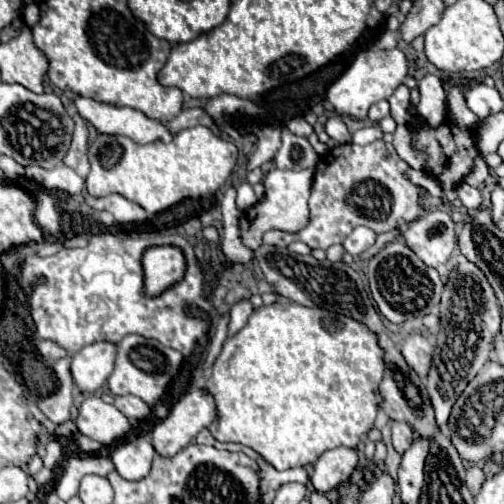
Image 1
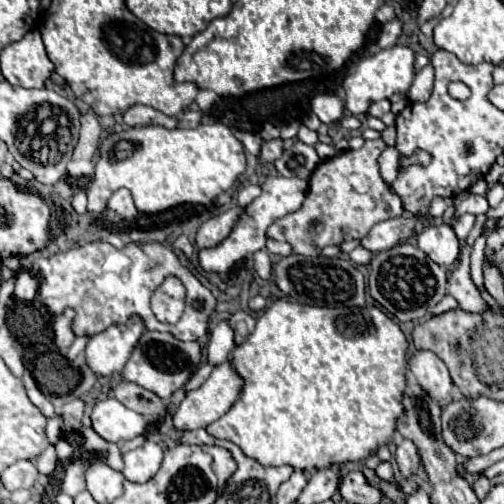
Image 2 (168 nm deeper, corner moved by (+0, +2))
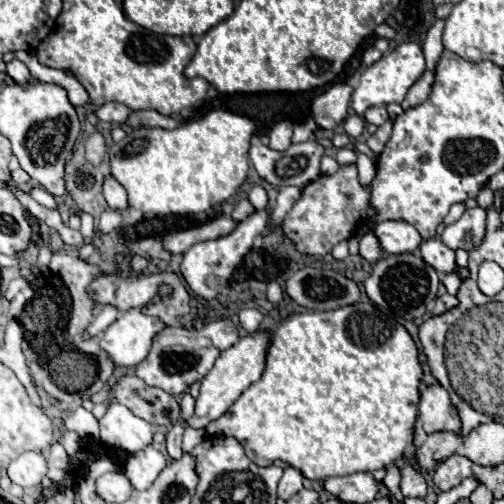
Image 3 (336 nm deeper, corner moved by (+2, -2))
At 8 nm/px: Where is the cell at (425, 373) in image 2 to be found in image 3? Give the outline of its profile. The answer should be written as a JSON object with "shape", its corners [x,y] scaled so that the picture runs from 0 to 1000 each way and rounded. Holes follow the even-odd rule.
{"shape":[[[833,766],[833,841],[845,861],[865,857],[909,857],[913,829],[905,810],[897,806],[889,778],[873,766]]]}

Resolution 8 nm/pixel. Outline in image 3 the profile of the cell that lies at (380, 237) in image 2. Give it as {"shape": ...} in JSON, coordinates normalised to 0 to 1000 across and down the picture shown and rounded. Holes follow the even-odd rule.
{"shape":[[[754,440],[742,444],[738,452],[746,456],[746,468],[754,472],[762,500],[774,504],[821,500],[837,480],[829,456],[810,440]]]}

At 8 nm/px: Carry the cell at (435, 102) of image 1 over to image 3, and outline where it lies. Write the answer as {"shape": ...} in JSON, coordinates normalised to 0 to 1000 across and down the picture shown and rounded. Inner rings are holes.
{"shape":[[[845,139],[845,143],[833,151],[833,159],[810,179],[810,187],[806,187],[806,194],[802,194],[802,202],[798,202],[794,210],[798,210],[802,218],[810,218],[810,214],[817,214],[817,210],[837,206],[837,202],[853,190],[853,183],[857,183],[857,167],[861,167],[861,143]]]}

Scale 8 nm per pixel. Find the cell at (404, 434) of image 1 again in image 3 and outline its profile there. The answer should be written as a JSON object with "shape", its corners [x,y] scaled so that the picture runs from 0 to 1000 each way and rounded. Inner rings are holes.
{"shape":[[[802,921],[802,925],[794,925],[794,940],[798,940],[794,972],[806,988],[841,988],[845,984],[849,964],[845,964],[845,952],[825,925]]]}

